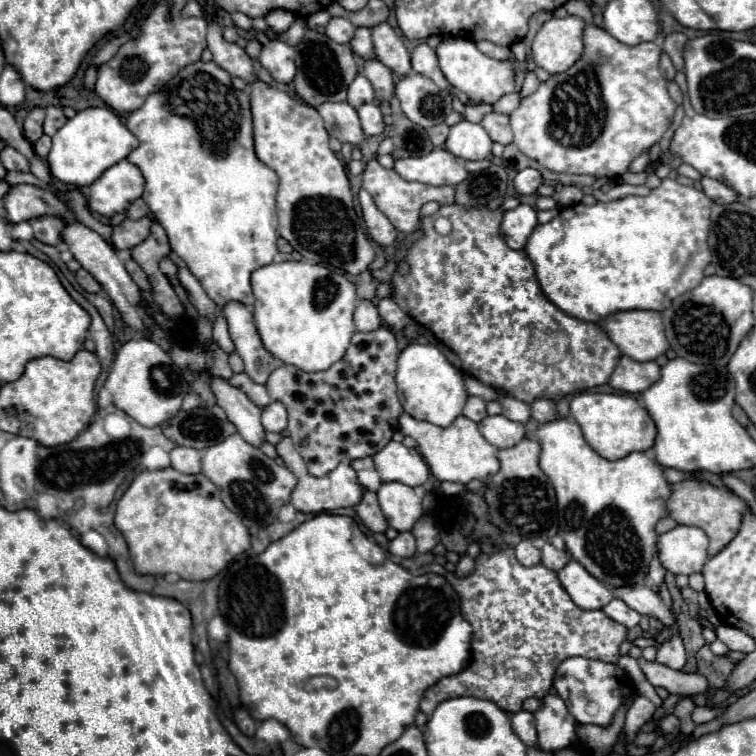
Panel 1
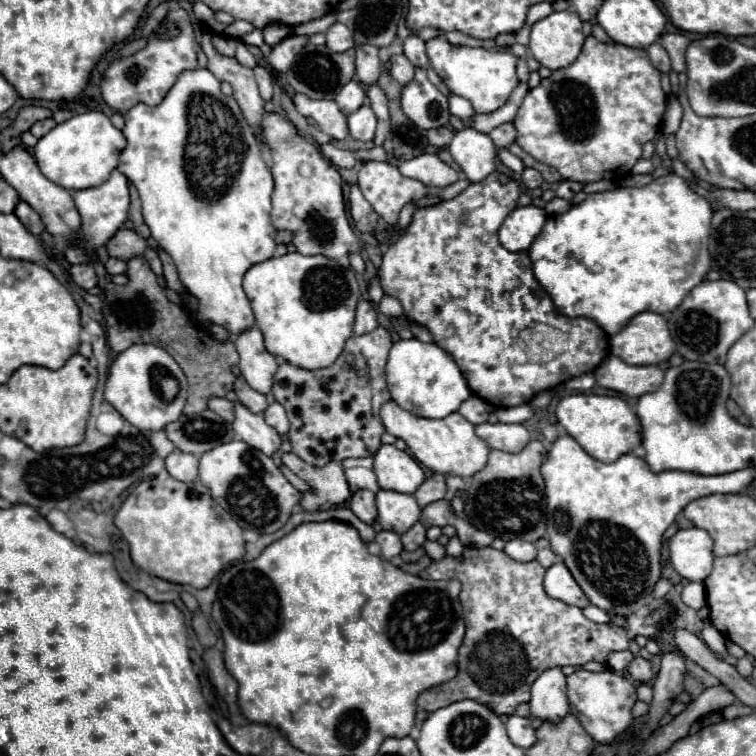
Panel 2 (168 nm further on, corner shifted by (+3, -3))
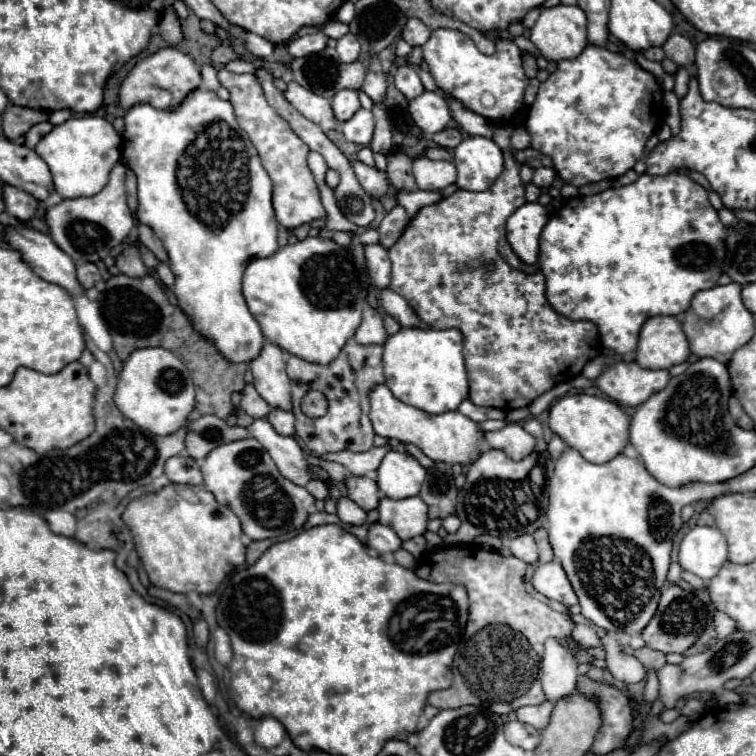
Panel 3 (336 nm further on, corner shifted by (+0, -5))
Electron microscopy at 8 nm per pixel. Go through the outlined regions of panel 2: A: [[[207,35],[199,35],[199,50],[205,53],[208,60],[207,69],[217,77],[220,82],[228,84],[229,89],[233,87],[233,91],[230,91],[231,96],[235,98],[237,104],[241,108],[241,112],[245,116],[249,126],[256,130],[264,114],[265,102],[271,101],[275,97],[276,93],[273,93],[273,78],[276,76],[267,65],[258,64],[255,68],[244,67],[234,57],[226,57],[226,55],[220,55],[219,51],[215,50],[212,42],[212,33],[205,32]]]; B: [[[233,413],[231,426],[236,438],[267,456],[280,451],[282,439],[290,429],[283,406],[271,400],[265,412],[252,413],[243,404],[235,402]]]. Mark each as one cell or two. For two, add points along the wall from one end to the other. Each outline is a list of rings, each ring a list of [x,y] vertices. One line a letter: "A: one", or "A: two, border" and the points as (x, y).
A: two, border (253, 68), (253, 75), (259, 94), (266, 101)
B: two, border (262, 413), (264, 420), (283, 437)

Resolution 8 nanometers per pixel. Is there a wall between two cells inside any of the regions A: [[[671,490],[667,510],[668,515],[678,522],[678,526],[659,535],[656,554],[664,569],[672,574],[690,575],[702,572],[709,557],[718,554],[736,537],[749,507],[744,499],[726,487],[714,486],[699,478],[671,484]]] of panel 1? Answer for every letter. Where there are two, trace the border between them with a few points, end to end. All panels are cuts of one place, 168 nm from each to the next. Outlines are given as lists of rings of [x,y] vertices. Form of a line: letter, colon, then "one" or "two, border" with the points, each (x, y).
A: two, border (678, 525), (681, 523), (699, 527), (708, 538), (709, 556)

